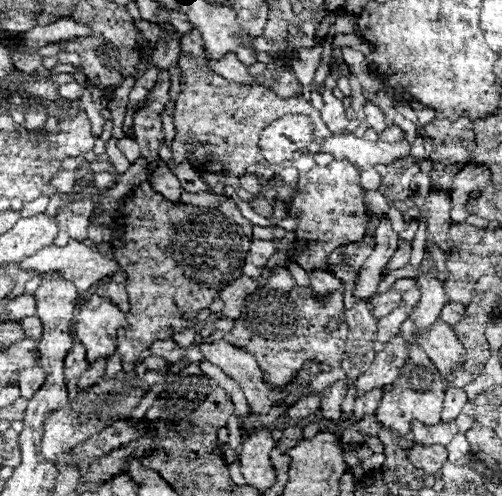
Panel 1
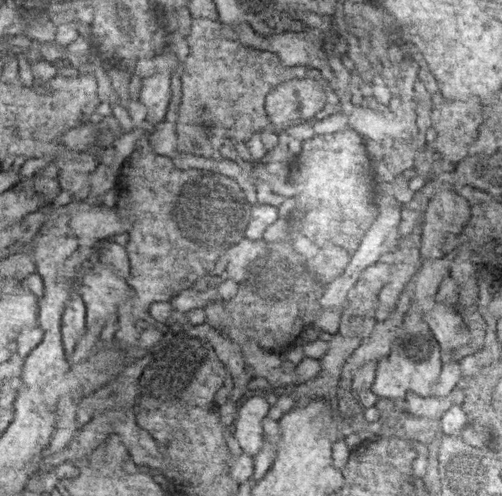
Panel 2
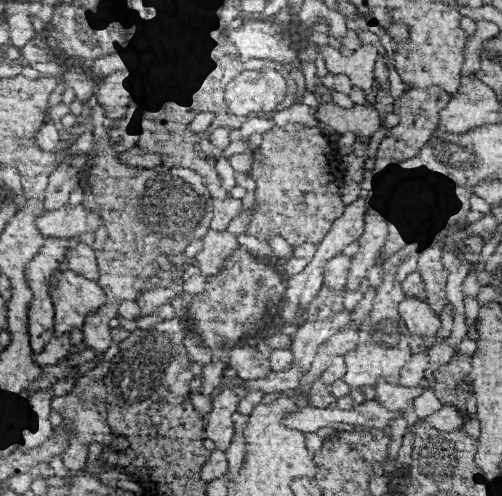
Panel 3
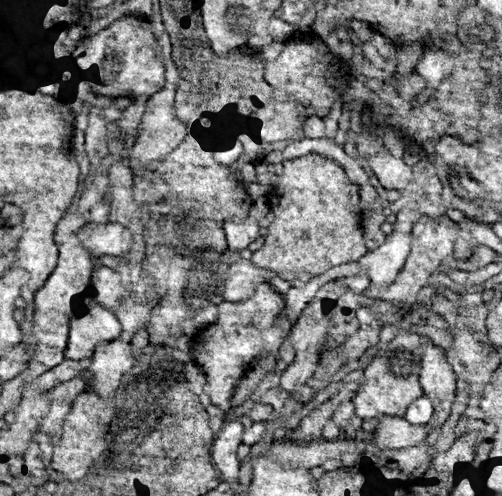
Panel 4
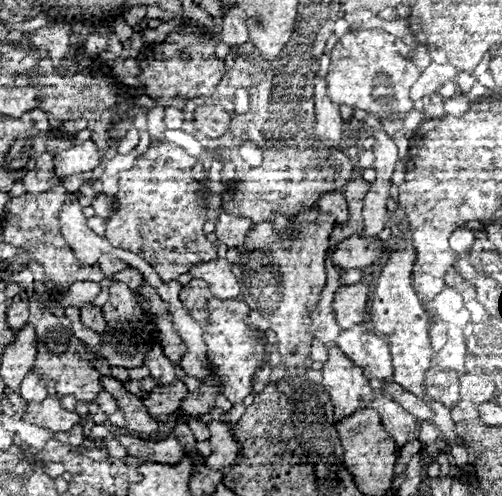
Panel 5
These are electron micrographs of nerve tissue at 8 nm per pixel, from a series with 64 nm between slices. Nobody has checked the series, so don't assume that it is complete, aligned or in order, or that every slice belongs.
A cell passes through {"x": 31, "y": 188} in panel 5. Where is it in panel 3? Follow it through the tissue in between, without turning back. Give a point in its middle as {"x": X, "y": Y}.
{"x": 419, "y": 109}

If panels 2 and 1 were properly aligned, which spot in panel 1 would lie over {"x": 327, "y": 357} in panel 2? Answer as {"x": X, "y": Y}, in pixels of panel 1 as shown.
{"x": 330, "y": 390}

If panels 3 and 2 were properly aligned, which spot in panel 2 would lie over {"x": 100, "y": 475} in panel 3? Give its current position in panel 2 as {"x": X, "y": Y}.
{"x": 126, "y": 477}

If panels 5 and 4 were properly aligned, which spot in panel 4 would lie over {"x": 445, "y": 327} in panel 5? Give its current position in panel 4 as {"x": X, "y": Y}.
{"x": 17, "y": 303}

